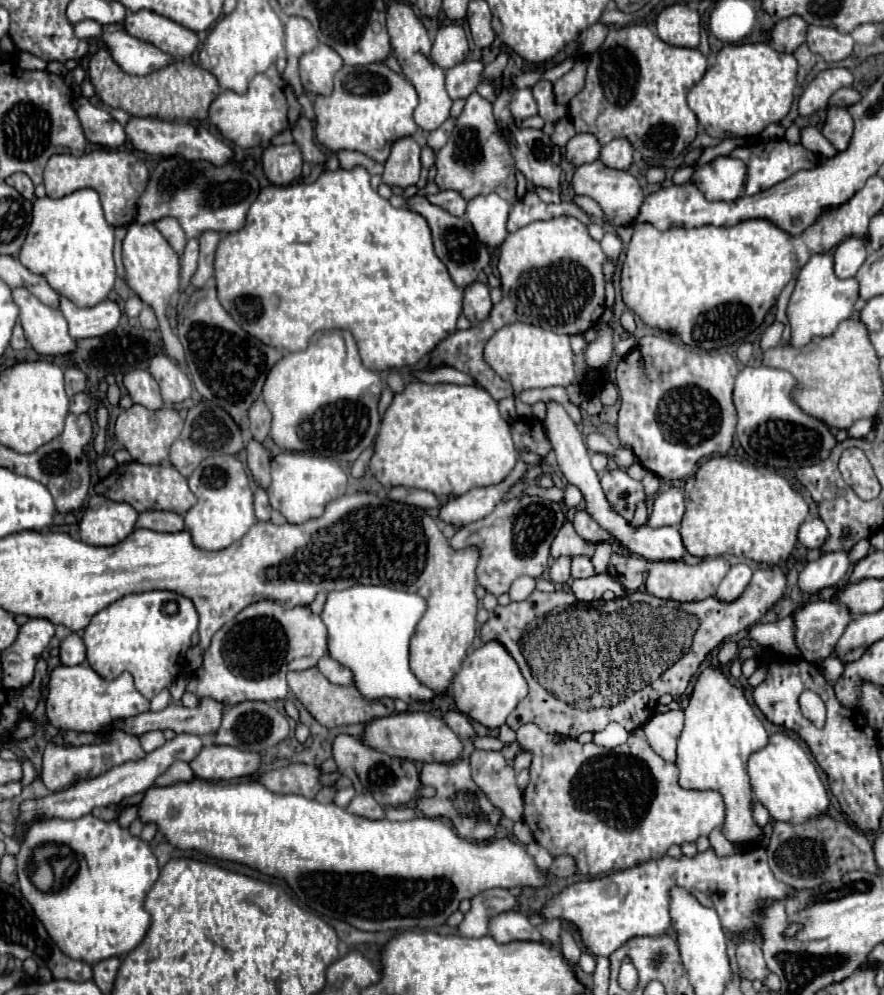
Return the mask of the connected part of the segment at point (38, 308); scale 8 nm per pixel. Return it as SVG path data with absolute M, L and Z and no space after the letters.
M13 290L13 300L19 306L19 320L27 342L43 356L71 354L77 342L67 332L67 320L55 308L41 304L29 290Z

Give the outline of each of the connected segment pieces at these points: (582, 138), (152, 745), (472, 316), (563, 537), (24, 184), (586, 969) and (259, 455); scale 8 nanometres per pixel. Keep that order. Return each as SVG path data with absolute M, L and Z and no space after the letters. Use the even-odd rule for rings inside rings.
M575 134L565 146L565 158L575 166L599 160L601 146L593 134Z
M153 731L143 734L143 736L139 737L139 740L145 752L153 752L153 750L157 750L159 746L163 746L166 742L164 734L161 731Z
M473 282L465 288L463 296L463 314L471 324L477 324L489 316L493 302L489 298L489 286L481 282Z
M565 520L565 524L561 526L561 530L557 532L553 544L551 544L551 556L559 558L559 556L593 556L595 552L595 544L585 542L575 530L573 524L569 520Z
M13 174L13 176L9 176L5 182L7 182L9 186L13 186L15 190L19 190L19 194L25 196L27 200L35 200L35 186L33 186L33 182L29 180L29 176L25 176L25 174Z
M582 952L578 967L586 974L593 973L596 969L596 957L587 952Z
M249 440L247 444L247 466L251 470L251 476L259 488L269 488L269 454L263 446L263 442Z

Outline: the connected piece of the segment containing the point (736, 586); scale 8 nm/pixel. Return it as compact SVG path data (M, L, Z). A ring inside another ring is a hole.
M735 562L731 566L729 574L719 584L715 598L721 600L721 602L725 602L725 604L737 600L745 592L745 588L747 588L747 584L751 580L751 574L753 574L753 570L745 562Z

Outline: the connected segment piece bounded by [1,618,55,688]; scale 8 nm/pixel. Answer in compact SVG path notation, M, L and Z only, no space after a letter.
M29 618L17 640L1 652L3 688L23 688L33 680L33 668L41 652L55 634L55 626L45 618Z

